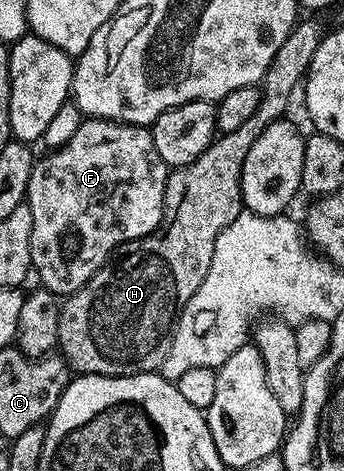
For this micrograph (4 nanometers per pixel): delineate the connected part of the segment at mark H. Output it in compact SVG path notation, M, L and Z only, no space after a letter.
M302 19L295 24L288 39L280 43L280 51L276 51L266 76L260 82L262 98L256 111L252 111L252 115L244 119L236 131L215 136L214 142L206 148L204 155L200 155L200 159L177 166L166 181L166 209L162 212L162 222L148 236L131 241L100 271L96 271L96 275L92 275L92 279L88 279L80 291L71 293L61 302L58 349L75 374L127 377L161 370L172 347L180 307L186 305L204 283L208 267L212 267L212 251L220 231L224 231L224 227L228 227L228 223L232 223L232 219L244 211L240 175L244 171L248 150L252 148L252 143L256 143L256 139L260 139L260 135L264 135L264 127L287 116L290 96L297 85L299 88L303 84L312 55L316 55L316 47L320 47L323 36L324 28L318 21Z

